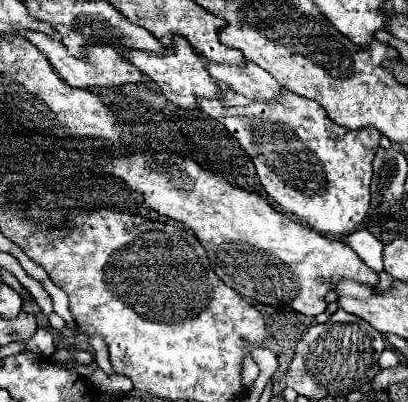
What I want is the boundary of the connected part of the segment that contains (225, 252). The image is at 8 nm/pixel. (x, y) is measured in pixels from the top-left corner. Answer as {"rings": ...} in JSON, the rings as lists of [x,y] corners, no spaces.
{"rings":[[[135,152],[117,158],[105,156],[97,162],[105,172],[123,178],[143,194],[145,202],[159,214],[191,228],[207,250],[215,274],[249,300],[289,306],[305,316],[317,316],[327,310],[325,296],[333,292],[339,280],[349,278],[371,288],[379,284],[379,274],[351,246],[273,210],[259,194],[227,184],[217,172],[201,168],[191,158],[165,152]]]}

